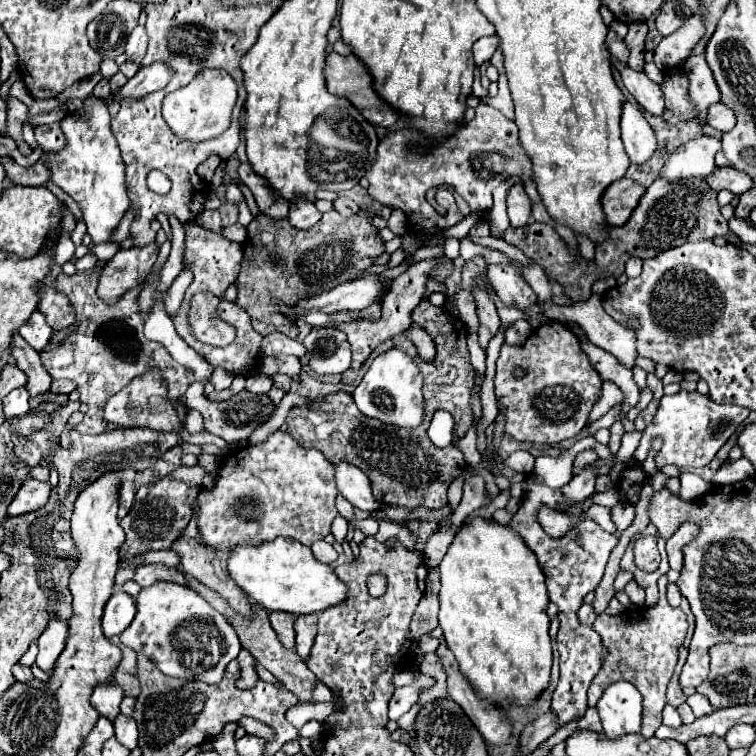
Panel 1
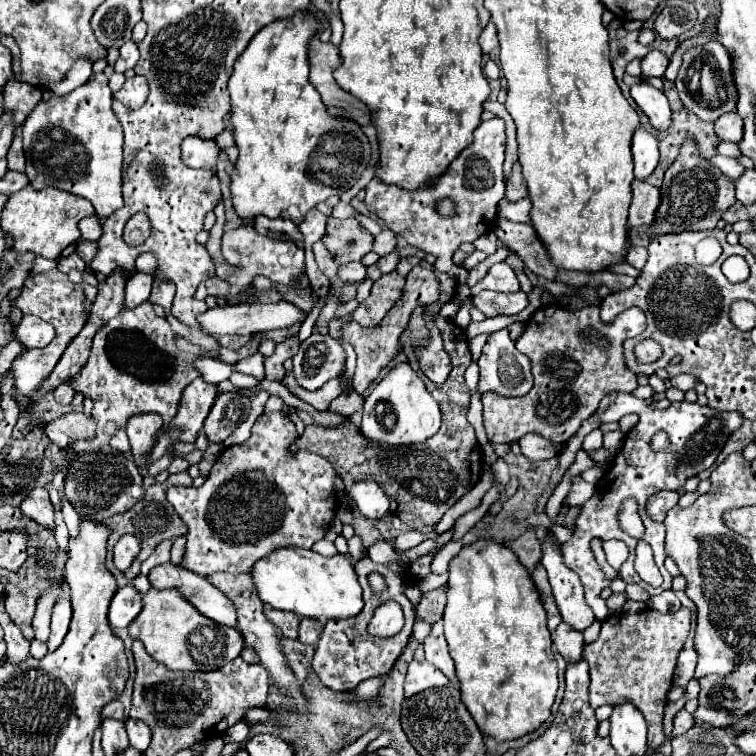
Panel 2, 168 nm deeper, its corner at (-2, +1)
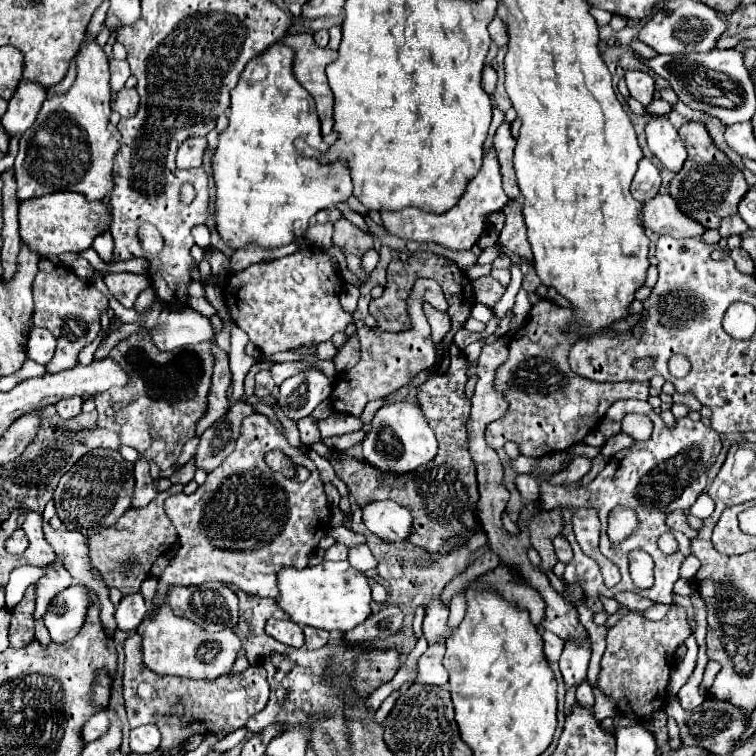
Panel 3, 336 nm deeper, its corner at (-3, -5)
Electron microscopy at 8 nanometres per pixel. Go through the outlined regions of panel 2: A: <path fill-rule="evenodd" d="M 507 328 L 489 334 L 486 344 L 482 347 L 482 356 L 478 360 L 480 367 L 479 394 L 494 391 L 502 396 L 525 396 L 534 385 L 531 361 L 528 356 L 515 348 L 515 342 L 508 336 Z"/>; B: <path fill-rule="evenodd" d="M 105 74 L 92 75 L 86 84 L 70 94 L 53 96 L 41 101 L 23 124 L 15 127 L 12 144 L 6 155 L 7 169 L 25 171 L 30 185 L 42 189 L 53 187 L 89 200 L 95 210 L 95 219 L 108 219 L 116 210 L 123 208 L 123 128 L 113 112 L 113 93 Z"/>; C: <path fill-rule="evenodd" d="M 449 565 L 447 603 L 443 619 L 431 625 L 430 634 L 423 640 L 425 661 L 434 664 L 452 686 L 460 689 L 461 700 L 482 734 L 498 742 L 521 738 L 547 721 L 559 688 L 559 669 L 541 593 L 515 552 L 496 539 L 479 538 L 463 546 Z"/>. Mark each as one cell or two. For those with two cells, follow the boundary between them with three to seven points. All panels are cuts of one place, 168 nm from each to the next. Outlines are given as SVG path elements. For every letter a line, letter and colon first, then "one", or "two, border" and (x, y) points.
A: one
B: two, border (24, 123), (22, 128), (22, 144), (25, 170)
C: two, border (442, 620), (443, 634), (459, 681), (459, 688)

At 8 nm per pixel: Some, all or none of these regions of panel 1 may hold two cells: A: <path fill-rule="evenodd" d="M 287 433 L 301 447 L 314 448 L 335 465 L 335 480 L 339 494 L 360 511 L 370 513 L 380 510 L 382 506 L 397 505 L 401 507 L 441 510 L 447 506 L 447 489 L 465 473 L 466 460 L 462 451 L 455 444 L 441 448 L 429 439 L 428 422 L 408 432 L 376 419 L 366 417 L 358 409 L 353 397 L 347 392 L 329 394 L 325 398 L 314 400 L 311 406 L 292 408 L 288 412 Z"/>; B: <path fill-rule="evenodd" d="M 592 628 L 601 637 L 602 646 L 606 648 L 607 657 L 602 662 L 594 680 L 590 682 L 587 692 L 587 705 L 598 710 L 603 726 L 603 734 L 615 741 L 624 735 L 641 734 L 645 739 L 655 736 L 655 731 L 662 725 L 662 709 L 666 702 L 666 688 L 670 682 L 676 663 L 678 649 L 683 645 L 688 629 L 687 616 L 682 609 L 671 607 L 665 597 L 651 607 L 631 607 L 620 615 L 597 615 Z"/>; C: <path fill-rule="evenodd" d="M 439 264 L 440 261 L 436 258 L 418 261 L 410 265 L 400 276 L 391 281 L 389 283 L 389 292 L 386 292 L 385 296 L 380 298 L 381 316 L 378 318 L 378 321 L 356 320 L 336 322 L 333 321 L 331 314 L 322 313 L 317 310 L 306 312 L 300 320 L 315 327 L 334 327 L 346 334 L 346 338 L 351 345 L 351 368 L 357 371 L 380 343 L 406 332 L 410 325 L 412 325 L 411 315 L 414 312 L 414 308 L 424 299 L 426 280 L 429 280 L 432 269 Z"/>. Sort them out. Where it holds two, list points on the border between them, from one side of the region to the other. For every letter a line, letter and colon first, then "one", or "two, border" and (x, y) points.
A: two, border (335, 465), (339, 461), (345, 460), (357, 466), (366, 475), (373, 496), (382, 505)
B: two, border (595, 707), (598, 698), (613, 682), (626, 680), (640, 693), (642, 699), (641, 733)
C: one

